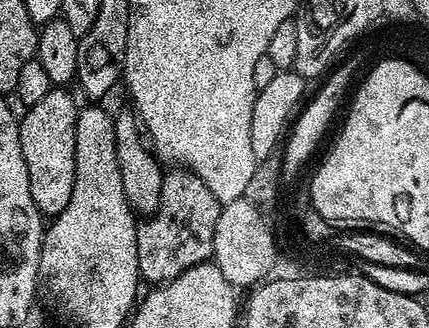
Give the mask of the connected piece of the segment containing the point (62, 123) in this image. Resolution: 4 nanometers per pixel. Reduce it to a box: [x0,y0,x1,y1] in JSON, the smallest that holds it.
[18,86,80,218]

